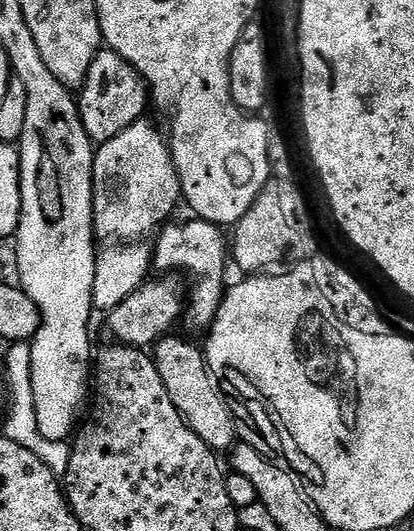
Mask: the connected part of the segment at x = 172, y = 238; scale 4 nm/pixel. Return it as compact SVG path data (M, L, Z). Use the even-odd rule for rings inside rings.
M190 218L191 220L187 220L184 224L174 224L174 222L168 223L166 226L160 227L158 229L157 235L154 237L155 244L153 243L153 264L156 269L160 268L160 273L163 274L184 274L183 272L188 272L189 275L195 279L195 285L190 285L189 288L189 299L185 304L185 321L187 320L187 324L191 328L203 328L202 330L210 329L212 322L215 321L215 315L217 314L217 310L221 306L221 302L223 301L223 293L225 291L225 283L223 284L223 275L227 272L227 264L229 268L229 240L223 237L224 229L220 227L218 224L211 224L208 220L200 220L198 218Z

